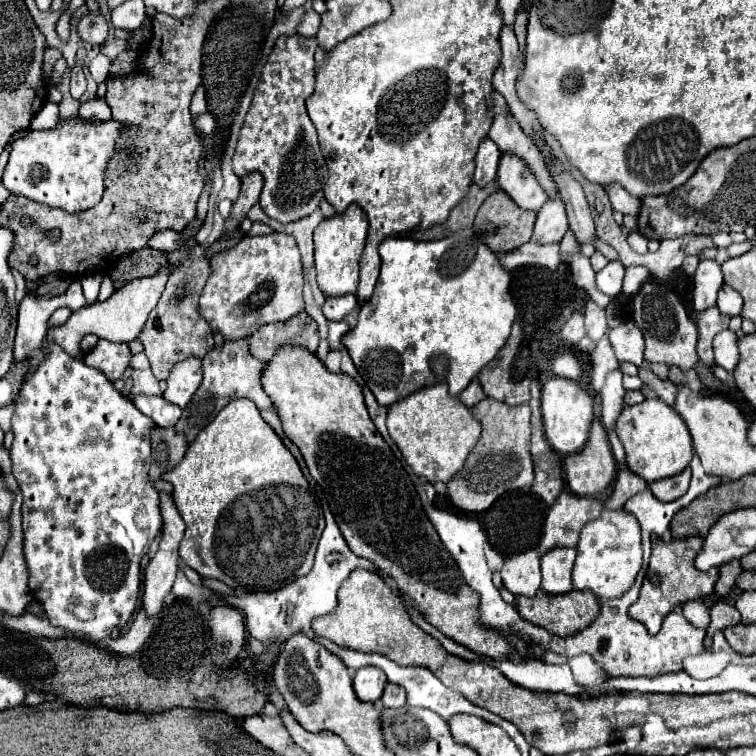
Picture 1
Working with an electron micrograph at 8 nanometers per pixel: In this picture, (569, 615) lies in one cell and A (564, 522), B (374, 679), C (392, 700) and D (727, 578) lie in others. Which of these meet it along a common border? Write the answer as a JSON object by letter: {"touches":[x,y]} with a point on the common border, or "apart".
{"A":"apart","B":"apart","C":"apart","D":"apart"}

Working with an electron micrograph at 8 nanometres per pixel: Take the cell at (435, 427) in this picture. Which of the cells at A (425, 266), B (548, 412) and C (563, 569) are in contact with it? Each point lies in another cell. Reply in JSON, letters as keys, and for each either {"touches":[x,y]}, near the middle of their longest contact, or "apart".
{"A":{"touches":[426,387]},"B":"apart","C":"apart"}

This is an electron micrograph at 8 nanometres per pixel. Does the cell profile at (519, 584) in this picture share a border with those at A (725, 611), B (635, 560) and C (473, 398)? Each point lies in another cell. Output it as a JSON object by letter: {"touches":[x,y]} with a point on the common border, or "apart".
{"A":"apart","B":"apart","C":"apart"}

